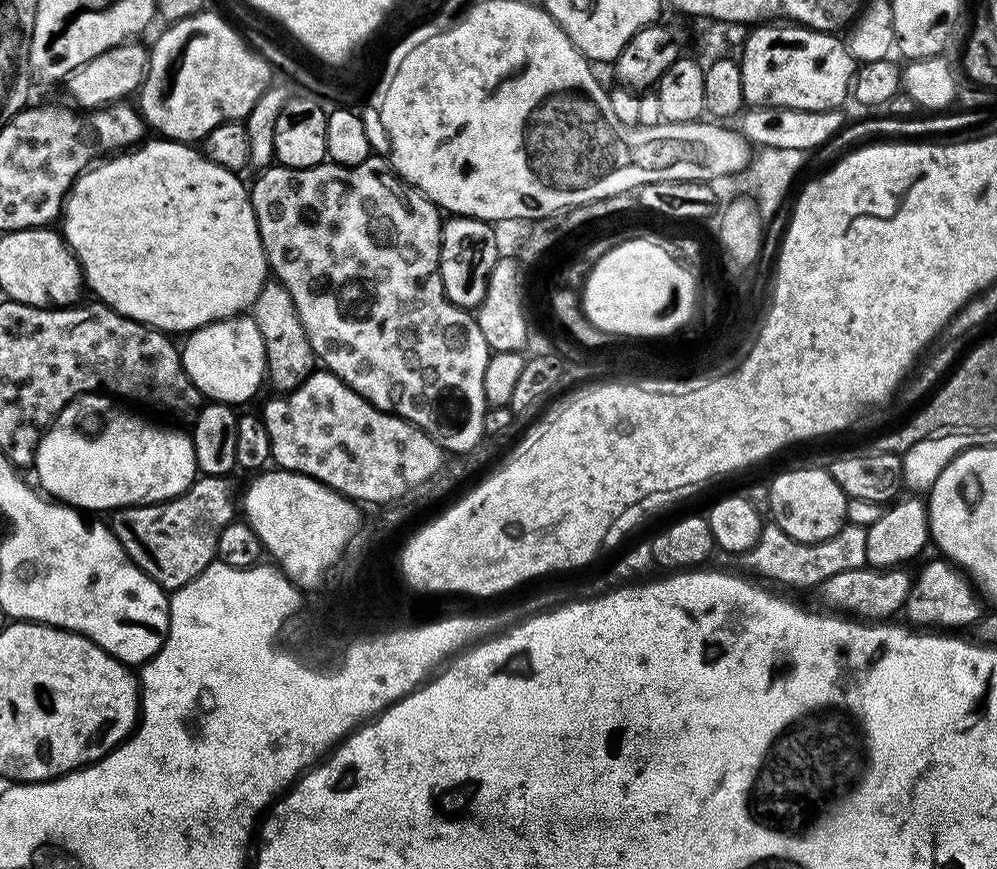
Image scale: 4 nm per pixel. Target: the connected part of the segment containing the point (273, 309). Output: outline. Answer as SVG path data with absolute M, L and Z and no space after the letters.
M279 282L265 283L264 289L252 304L250 318L262 330L264 344L268 347L267 383L272 383L280 394L287 394L302 386L302 382L306 382L306 378L317 371L318 357L312 349L308 331L302 324L298 306L294 304L290 290L286 290L286 286Z

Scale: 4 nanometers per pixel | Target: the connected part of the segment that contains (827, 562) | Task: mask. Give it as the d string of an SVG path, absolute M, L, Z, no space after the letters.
M770 520L763 525L757 544L751 549L747 550L747 552L739 553L736 558L735 553L733 552L717 549L712 556L712 560L717 567L724 570L733 567L734 565L732 564L734 560L738 560L738 564L741 567L739 569L741 571L751 572L750 570L756 570L762 576L778 580L792 586L816 585L817 587L823 585L823 583L834 574L841 573L842 570L862 568L867 565L866 531L867 529L863 525L849 523L841 528L838 535L832 536L830 539L824 540L822 543L802 544L798 543L794 539L790 539L785 531L778 526L776 521Z

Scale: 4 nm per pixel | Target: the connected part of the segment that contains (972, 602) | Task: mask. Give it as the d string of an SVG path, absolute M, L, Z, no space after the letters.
M944 558L937 559L930 561L920 573L915 573L912 589L902 609L903 615L908 615L909 625L920 630L967 629L981 619L981 597L973 581L956 564Z

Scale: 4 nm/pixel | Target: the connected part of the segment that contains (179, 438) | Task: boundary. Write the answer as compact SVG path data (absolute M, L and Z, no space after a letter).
M104 394L79 397L60 411L51 428L41 436L32 466L41 484L39 487L53 501L71 504L85 513L107 513L133 504L158 504L162 500L172 500L175 496L181 496L196 481L198 465L195 446L193 437L187 431L184 433L176 428L151 424L119 406L124 407Z

